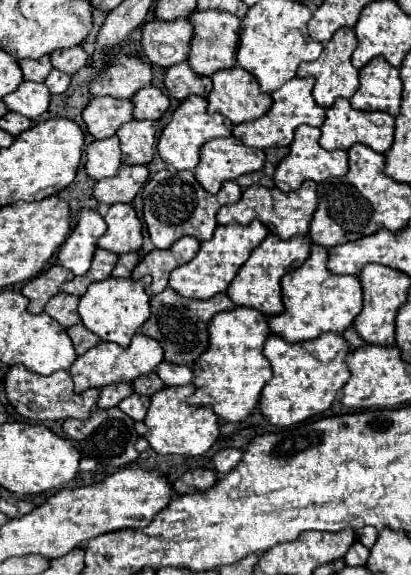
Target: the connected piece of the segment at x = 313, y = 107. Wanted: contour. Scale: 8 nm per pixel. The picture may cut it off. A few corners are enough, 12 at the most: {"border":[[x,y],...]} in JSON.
{"border":[[293,77],[273,107],[233,127],[247,147],[287,147],[299,125],[321,127],[315,79]]}

